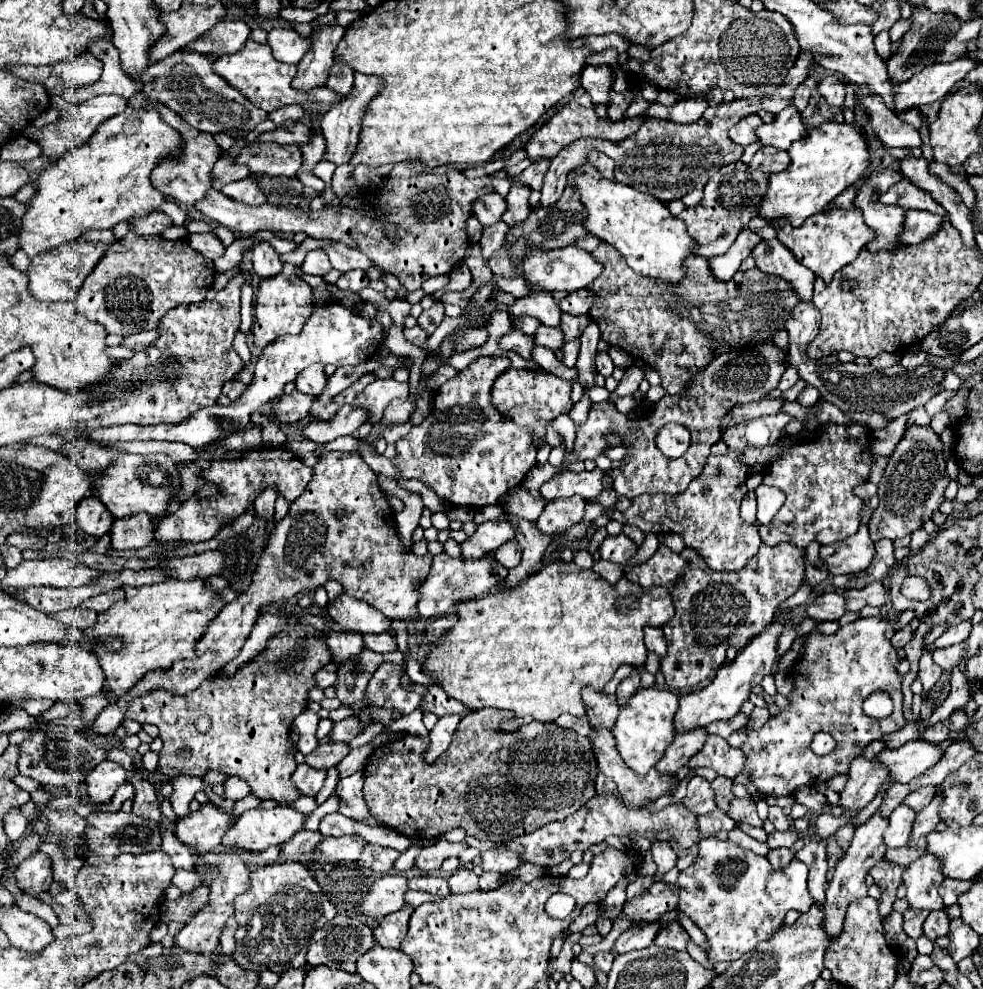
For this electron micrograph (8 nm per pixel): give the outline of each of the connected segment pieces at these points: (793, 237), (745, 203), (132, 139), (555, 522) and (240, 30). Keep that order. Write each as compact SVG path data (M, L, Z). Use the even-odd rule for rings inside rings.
M852 207L850 211L834 209L832 213L816 213L814 217L806 219L802 227L786 225L786 221L774 221L774 229L778 231L778 241L792 251L796 261L808 267L826 285L832 281L838 269L852 263L858 257L860 249L874 239L874 231L864 223L862 211L856 207Z
M734 161L730 165L720 167L704 187L704 197L696 207L684 209L678 219L686 223L688 235L694 239L696 249L694 255L700 257L716 257L724 255L730 245L736 241L738 233L748 225L754 217L754 209L758 209L758 197L766 193L766 175L750 169L742 161Z
M128 107L124 113L114 115L98 125L88 143L66 151L56 163L46 167L36 177L36 193L26 205L26 217L22 217L18 249L22 249L32 259L34 255L40 255L62 243L80 239L90 229L112 229L120 221L128 221L130 217L144 217L146 213L156 211L158 205L164 203L164 197L150 183L150 173L162 157L178 153L178 141L178 133L174 133L174 129L170 129L170 125L160 119L160 113L156 109Z
M580 495L548 502L544 513L536 521L536 529L548 537L566 533L584 517L586 501Z
M220 21L208 33L182 47L182 51L218 53L222 57L238 51L246 43L248 35L250 27L244 21Z

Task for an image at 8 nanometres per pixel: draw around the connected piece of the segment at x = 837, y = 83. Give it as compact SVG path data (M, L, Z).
M830 75L830 77L826 77L818 83L818 93L826 99L828 105L834 105L834 107L844 105L844 95L846 95L844 93L844 83L834 75Z

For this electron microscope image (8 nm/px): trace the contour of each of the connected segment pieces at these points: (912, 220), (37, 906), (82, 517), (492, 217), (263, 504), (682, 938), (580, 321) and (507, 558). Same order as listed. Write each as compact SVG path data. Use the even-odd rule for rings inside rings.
M906 211L904 231L898 237L898 241L902 245L912 245L912 243L924 241L926 237L930 237L930 233L934 233L942 227L942 221L944 221L944 217L934 217L934 213Z
M23 893L16 896L15 902L21 910L32 913L43 919L51 928L54 928L59 924L57 915L48 904Z
M88 497L78 503L76 521L84 533L102 537L112 529L114 517L110 517L110 511L96 497Z
M490 193L490 195L478 197L478 201L474 201L474 215L482 223L482 227L490 227L490 225L498 223L504 211L506 211L506 201L498 193Z
M274 485L266 487L266 489L264 489L264 493L260 493L260 495L256 497L256 501L254 501L254 505L256 505L256 515L264 517L266 521L268 521L268 519L272 519L276 497L278 497L278 489L276 489Z
M668 923L666 927L662 927L654 939L654 945L658 947L668 947L668 949L676 949L676 951L682 951L686 949L686 943L688 943L688 933L678 925L678 923Z
M562 315L562 333L564 333L564 341L570 339L580 339L582 329L586 329L586 325L590 323L590 317L570 317L570 315Z
M510 539L510 541L506 541L504 545L500 545L500 549L498 549L498 553L496 553L496 559L498 559L498 563L504 565L506 569L512 569L512 567L516 567L516 565L520 563L520 559L522 559L522 547L518 545L516 539Z

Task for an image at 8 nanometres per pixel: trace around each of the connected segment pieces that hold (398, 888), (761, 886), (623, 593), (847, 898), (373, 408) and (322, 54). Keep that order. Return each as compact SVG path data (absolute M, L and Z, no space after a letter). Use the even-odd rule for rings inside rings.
M384 875L378 879L364 901L358 905L360 915L366 917L386 917L404 907L404 893L408 889L408 879L398 875Z
M702 837L698 843L698 857L694 859L694 863L680 871L678 879L674 881L674 887L678 889L678 909L682 909L684 915L688 915L696 927L702 929L702 933L708 939L708 961L710 965L716 965L720 961L736 961L740 959L744 953L752 951L756 947L756 943L760 941L768 941L782 925L784 925L784 917L790 909L796 911L808 911L812 907L810 901L810 893L806 889L806 879L808 879L808 869L802 861L792 859L790 865L786 865L784 869L776 869L772 871L772 865L766 857L756 855L752 851L746 851L734 843L730 843L728 839L720 839L720 837Z
M550 563L546 565L542 571L530 575L528 579L522 581L522 585L506 591L506 593L488 593L482 597L474 597L470 601L462 601L456 609L458 621L454 623L454 627L450 627L446 631L446 635L436 643L436 647L432 647L426 655L426 663L422 667L422 671L426 675L430 675L450 697L458 699L460 703L464 703L468 709L476 711L476 709L484 709L484 707L496 707L496 709L508 709L512 711L514 723L502 723L500 729L502 731L516 731L518 727L530 723L530 721L540 721L540 723L552 723L554 719L558 719L562 713L570 713L574 717L582 717L586 713L586 707L582 705L582 697L580 691L586 685L594 685L594 689L604 689L604 685L612 679L612 675L616 673L616 669L622 663L630 663L632 667L636 665L644 665L646 663L646 647L644 647L644 625L652 625L652 627L662 627L672 615L674 615L674 607L672 607L672 597L668 593L668 589L662 587L642 587L638 583L628 581L626 577L622 577L616 585L610 585L608 581L604 581L598 573L594 571L586 571L574 563Z
M876 811L864 825L856 829L856 835L848 851L842 855L842 859L834 867L834 877L826 887L826 907L824 907L824 923L822 923L822 929L830 939L836 939L842 933L842 921L844 921L846 907L858 897L866 897L868 885L864 883L864 877L868 875L870 867L882 859L886 851L886 845L882 845L882 829L886 829L886 819L880 815L880 811Z
M376 379L366 385L366 389L354 399L354 407L368 411L368 421L378 423L384 417L384 409L392 399L408 399L408 383L400 383L396 379Z
M316 27L312 31L310 53L296 65L298 75L294 77L294 89L310 91L314 87L324 87L334 65L334 51L344 35L344 27Z

